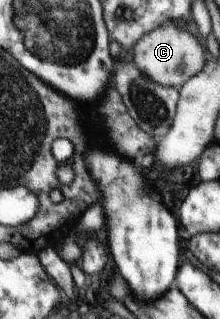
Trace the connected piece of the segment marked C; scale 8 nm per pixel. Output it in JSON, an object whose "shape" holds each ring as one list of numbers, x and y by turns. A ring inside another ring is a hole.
{"shape":[[163,24,140,38,127,55,140,75,163,87,179,90,191,76,198,75,204,66,204,48,188,32,180,30,176,24]]}

